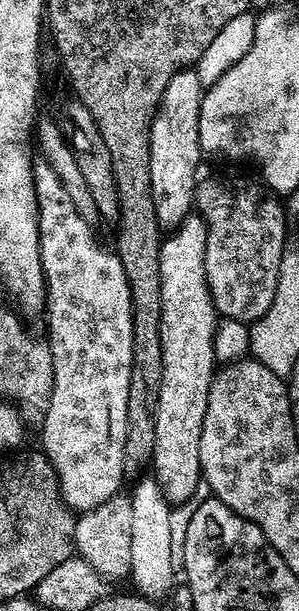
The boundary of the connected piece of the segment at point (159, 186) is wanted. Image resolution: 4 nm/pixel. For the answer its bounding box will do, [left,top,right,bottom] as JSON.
[150,68,204,227]

